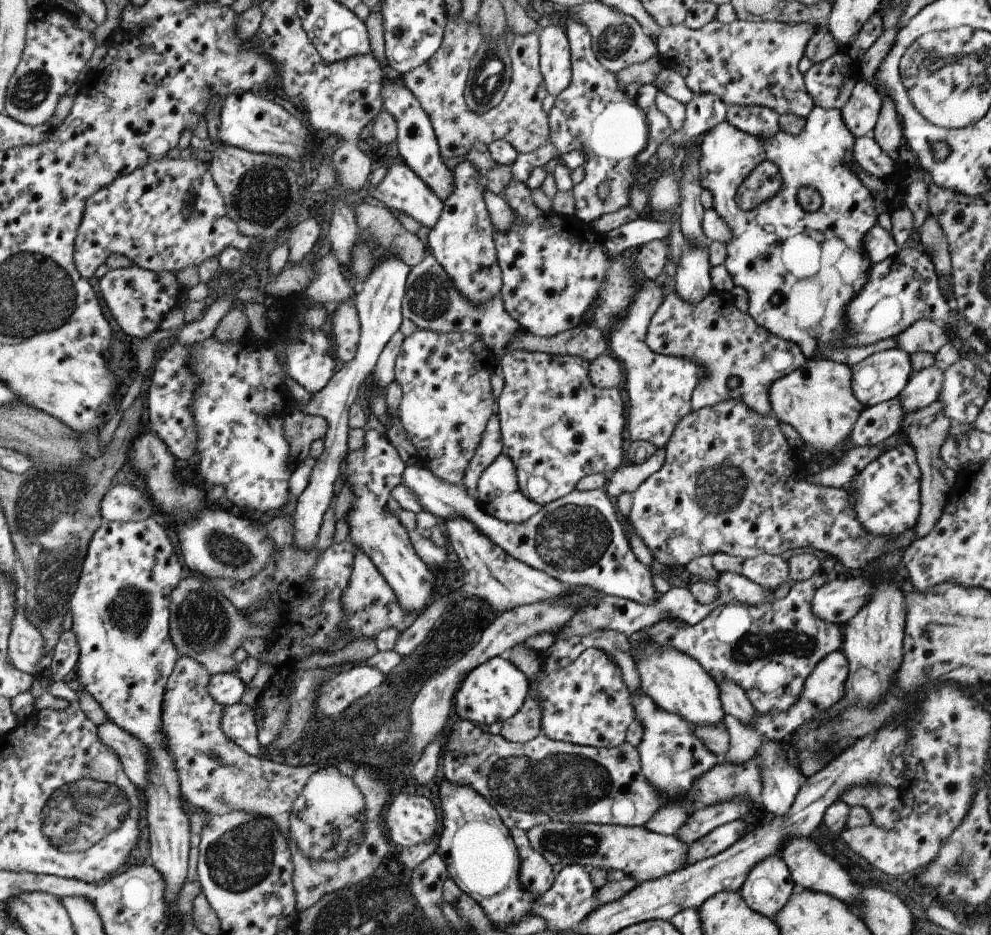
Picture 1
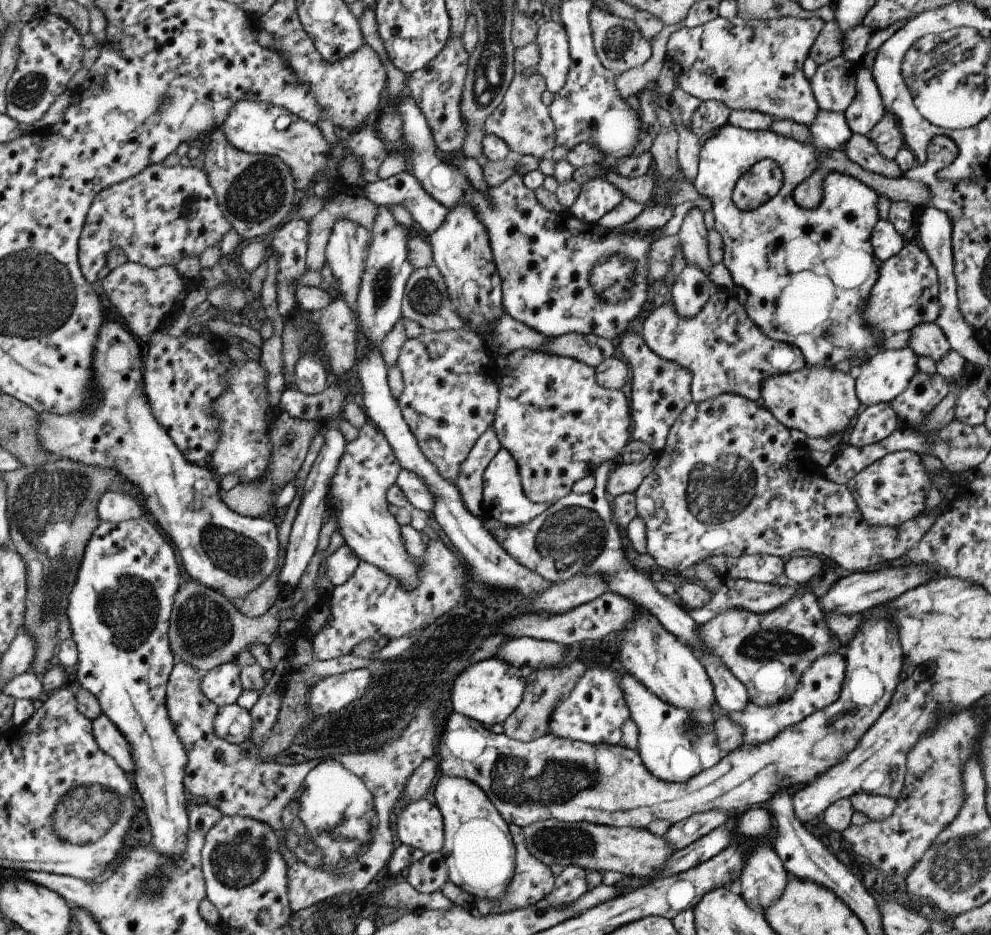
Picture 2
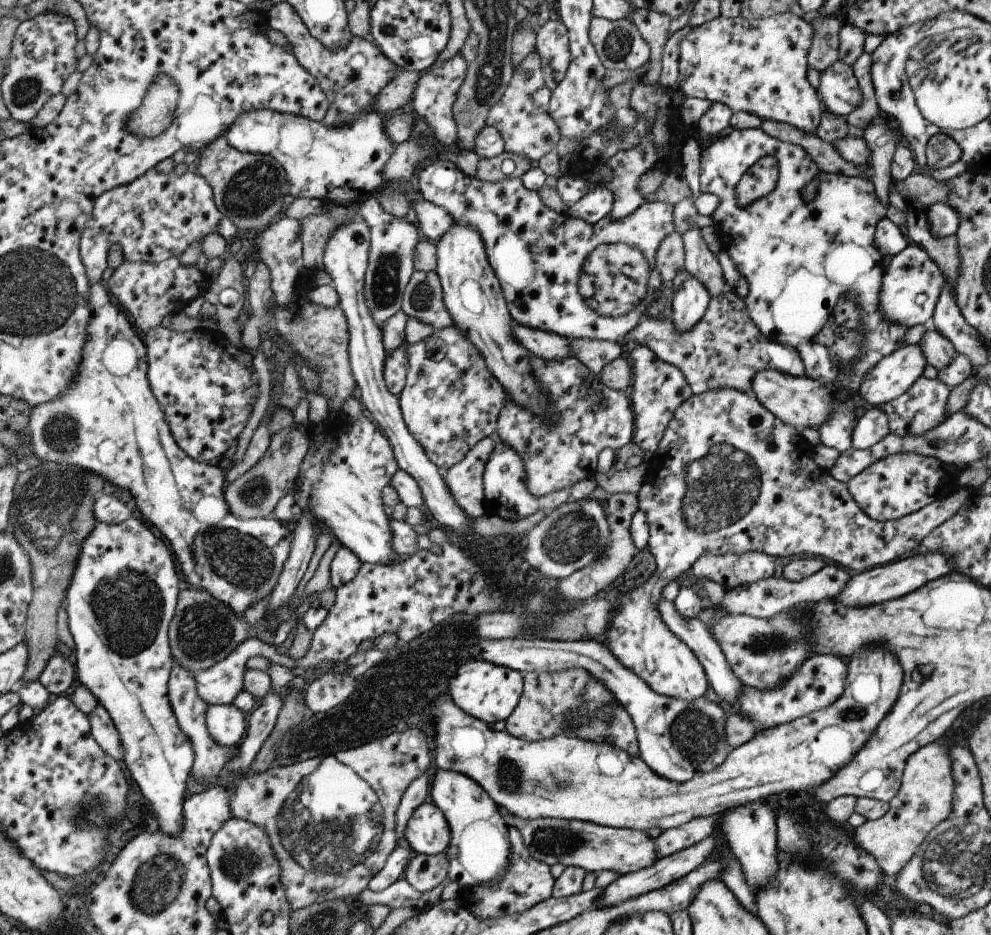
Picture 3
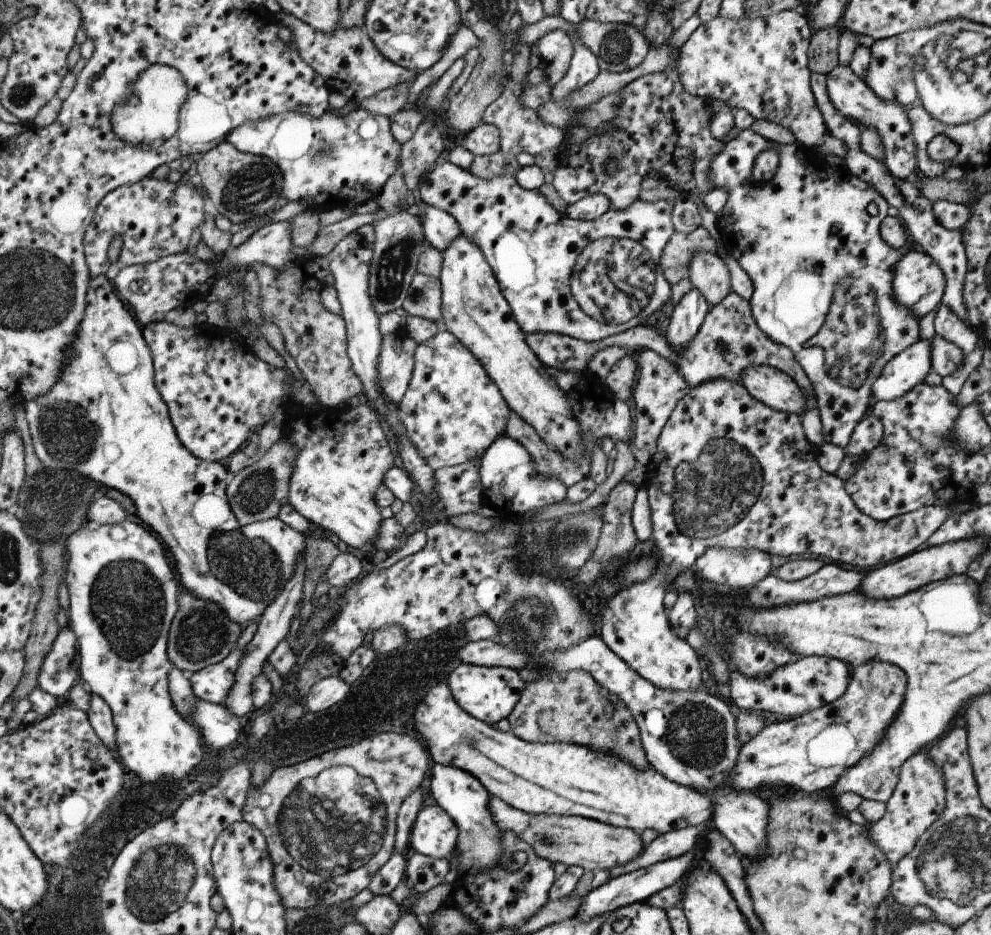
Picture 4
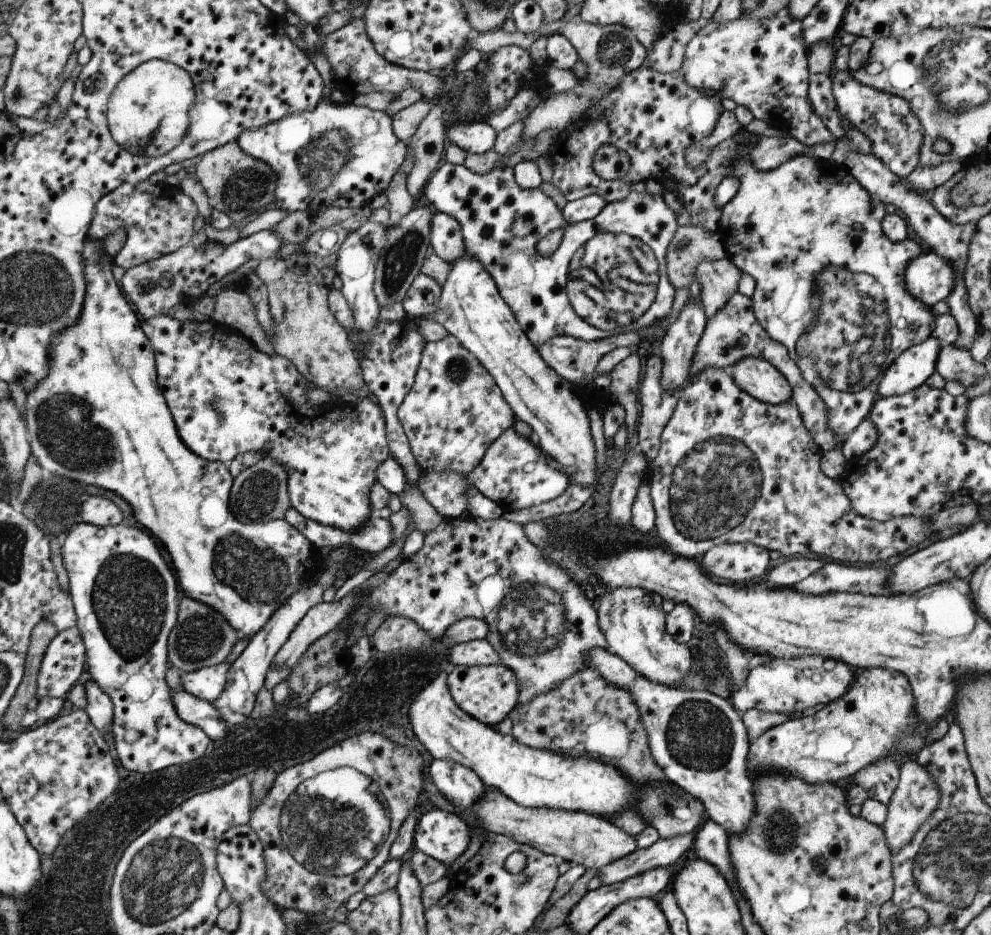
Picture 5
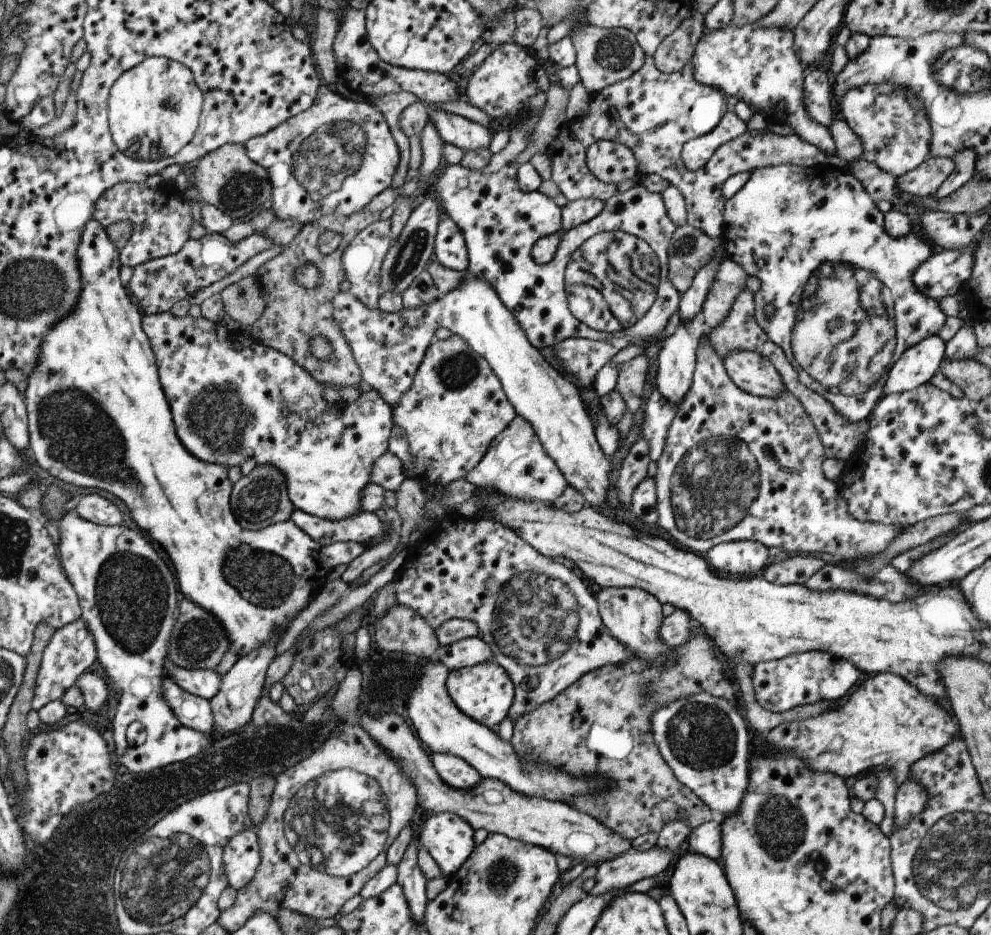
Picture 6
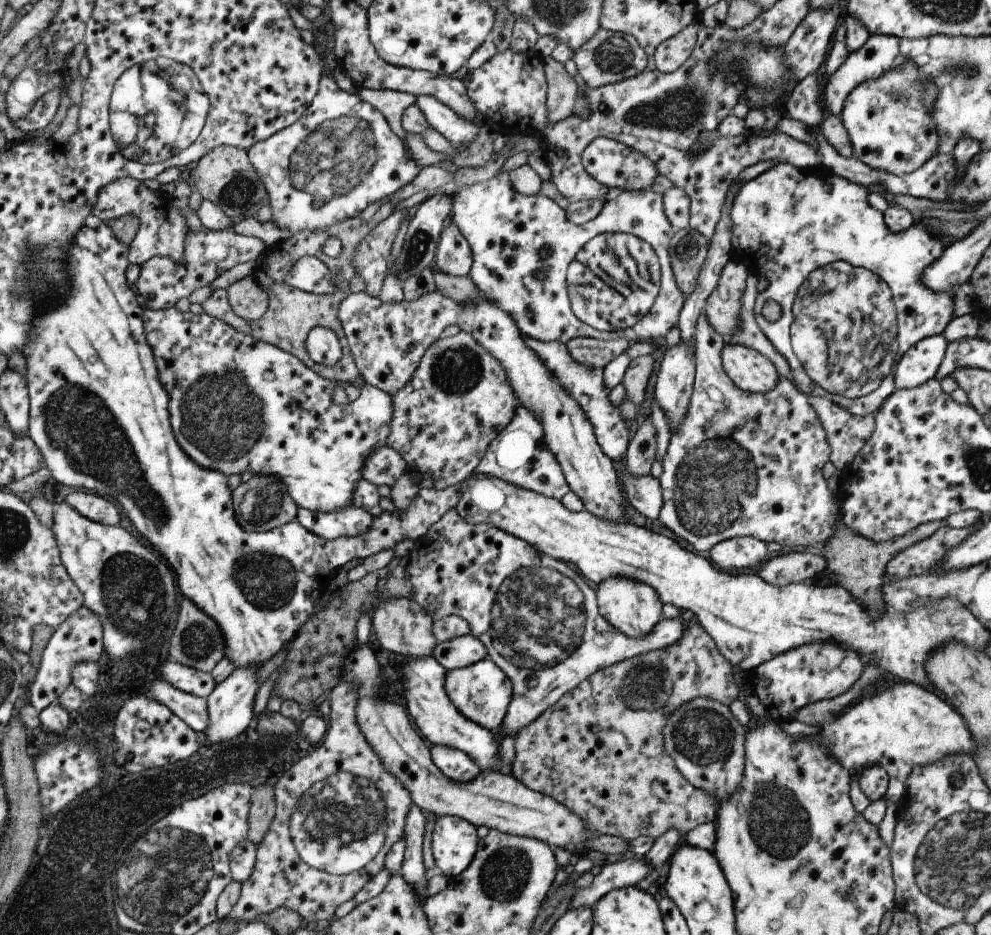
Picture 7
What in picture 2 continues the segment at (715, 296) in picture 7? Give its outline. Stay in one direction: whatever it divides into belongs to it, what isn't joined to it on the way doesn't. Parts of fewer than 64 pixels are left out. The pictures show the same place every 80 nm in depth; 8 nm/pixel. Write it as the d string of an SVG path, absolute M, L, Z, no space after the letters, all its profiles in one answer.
M691 209L686 213L677 232L682 257L686 266L694 266L709 274L713 264L709 257L702 212L699 209Z

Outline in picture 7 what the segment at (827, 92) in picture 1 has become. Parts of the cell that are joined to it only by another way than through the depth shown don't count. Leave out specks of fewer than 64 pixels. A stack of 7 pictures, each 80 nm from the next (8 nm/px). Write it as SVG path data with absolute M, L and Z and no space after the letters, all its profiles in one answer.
M913 63L897 65L876 79L854 86L843 101L837 117L845 127L853 156L870 169L895 175L917 170L938 152L939 137L932 120L937 94L931 81L922 81Z

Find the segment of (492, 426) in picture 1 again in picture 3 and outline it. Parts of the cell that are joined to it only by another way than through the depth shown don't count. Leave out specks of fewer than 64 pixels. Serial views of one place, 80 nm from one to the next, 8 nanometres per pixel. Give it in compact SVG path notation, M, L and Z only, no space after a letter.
M483 437L458 463L441 472L453 502L467 517L485 514L482 472L494 444L493 437Z

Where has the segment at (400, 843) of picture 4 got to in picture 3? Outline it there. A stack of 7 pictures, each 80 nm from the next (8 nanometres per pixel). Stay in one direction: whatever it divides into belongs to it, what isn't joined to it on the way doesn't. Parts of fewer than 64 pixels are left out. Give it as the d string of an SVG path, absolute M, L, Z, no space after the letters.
M426 772L418 776L401 795L399 804L397 805L394 821L395 821L395 834L402 844L404 830L413 811L423 803L423 800L428 796L427 791L430 789L430 784L427 781Z

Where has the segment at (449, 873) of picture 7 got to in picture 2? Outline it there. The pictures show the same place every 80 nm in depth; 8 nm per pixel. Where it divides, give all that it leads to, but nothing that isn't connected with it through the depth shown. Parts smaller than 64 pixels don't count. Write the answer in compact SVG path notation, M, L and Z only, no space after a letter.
M422 798L407 806L397 807L392 824L399 842L411 850L435 853L443 844L444 830L439 809Z

